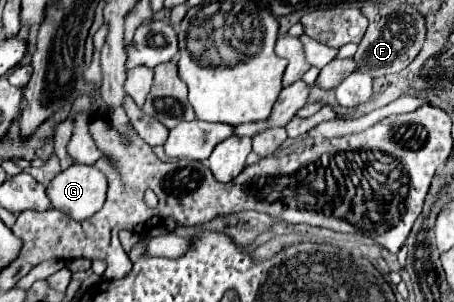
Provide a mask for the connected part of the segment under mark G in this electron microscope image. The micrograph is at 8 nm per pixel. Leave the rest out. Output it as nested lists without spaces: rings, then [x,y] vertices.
[[[71,165],[47,187],[51,205],[71,219],[83,221],[95,215],[107,195],[107,177],[93,165]]]

